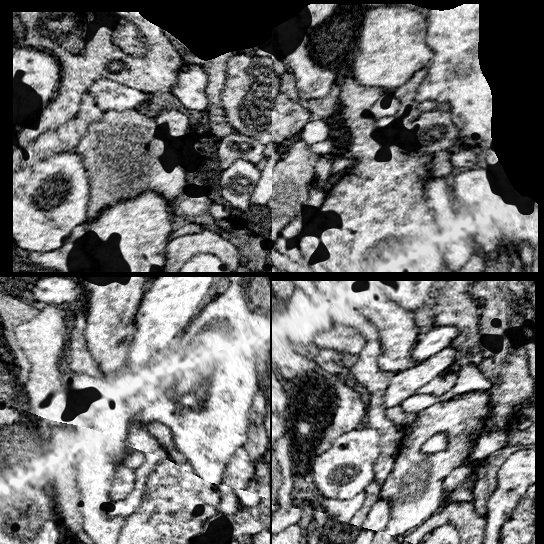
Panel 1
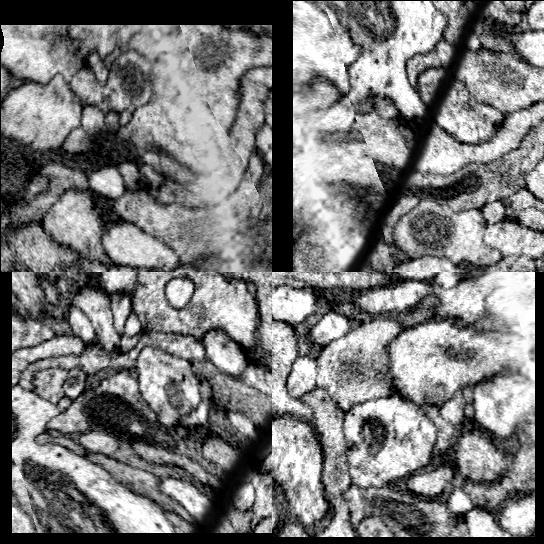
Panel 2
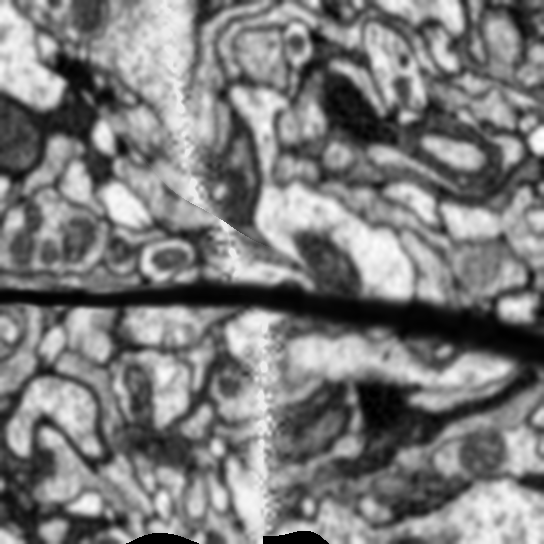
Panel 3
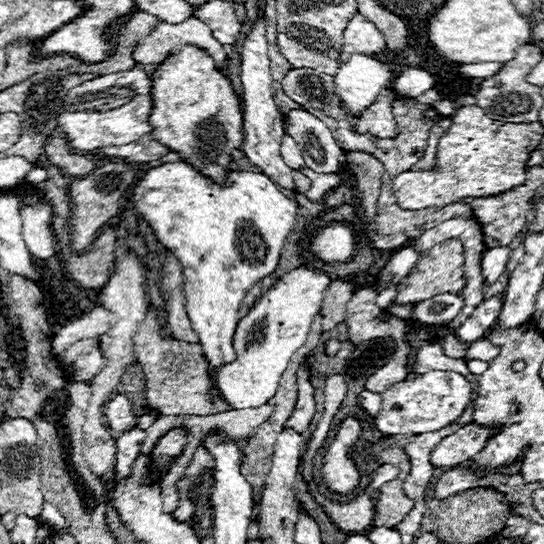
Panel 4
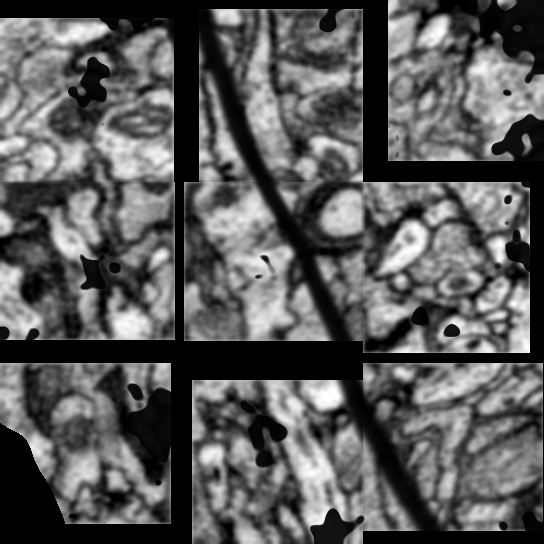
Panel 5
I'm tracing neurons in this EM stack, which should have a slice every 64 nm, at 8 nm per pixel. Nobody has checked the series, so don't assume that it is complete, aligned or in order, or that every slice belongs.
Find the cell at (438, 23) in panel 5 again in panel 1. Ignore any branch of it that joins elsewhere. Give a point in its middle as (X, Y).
(315, 132)

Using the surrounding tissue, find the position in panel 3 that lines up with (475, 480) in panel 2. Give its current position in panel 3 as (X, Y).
(226, 420)

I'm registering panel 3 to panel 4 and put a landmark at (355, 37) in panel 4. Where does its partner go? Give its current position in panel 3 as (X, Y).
(73, 190)

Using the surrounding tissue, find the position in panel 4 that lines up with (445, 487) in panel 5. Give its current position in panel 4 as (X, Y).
(410, 522)

